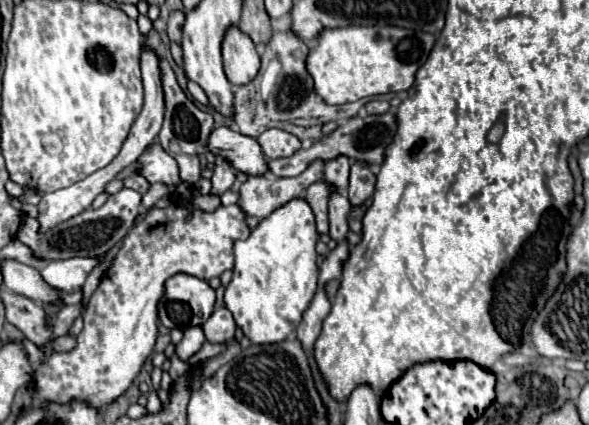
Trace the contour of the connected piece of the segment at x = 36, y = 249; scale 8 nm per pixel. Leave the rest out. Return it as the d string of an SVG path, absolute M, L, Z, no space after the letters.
M124 187L116 195L110 195L108 201L100 209L86 209L80 215L48 229L40 231L40 223L34 217L24 217L20 229L18 229L18 241L24 243L34 257L44 261L56 261L56 259L72 259L72 257L104 257L116 243L124 239L128 229L132 227L134 219L140 213L140 201L142 195L134 189Z

